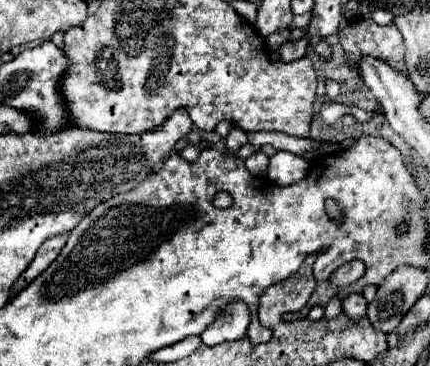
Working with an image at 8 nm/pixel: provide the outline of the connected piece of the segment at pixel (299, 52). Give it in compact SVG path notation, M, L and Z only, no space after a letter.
M299 39L295 43L287 41L279 47L279 55L281 55L281 61L285 63L291 63L291 61L297 61L297 59L303 59L307 53L307 39Z

